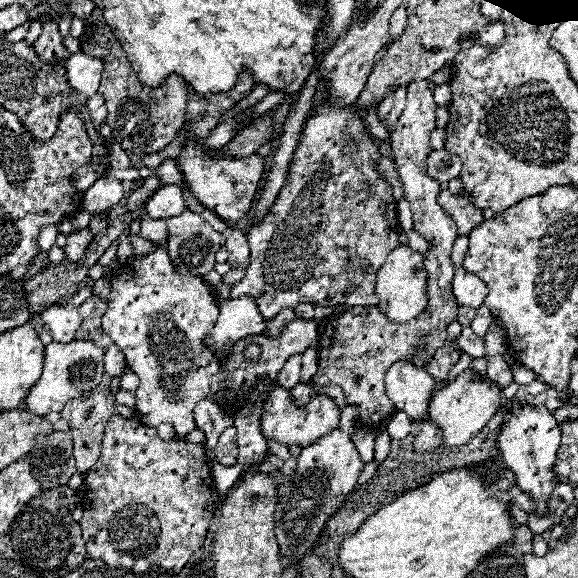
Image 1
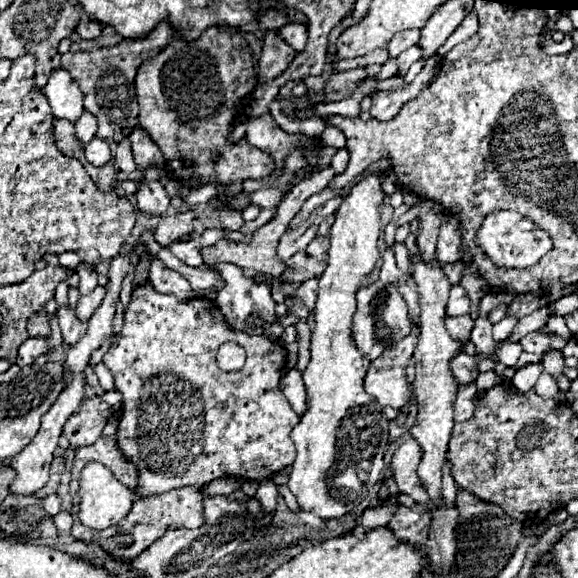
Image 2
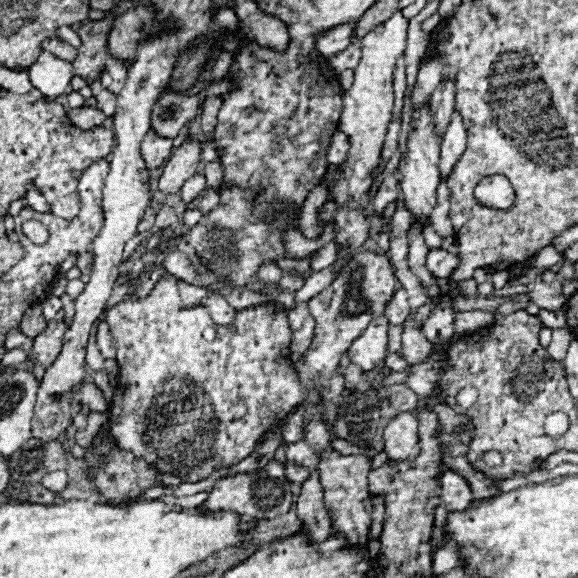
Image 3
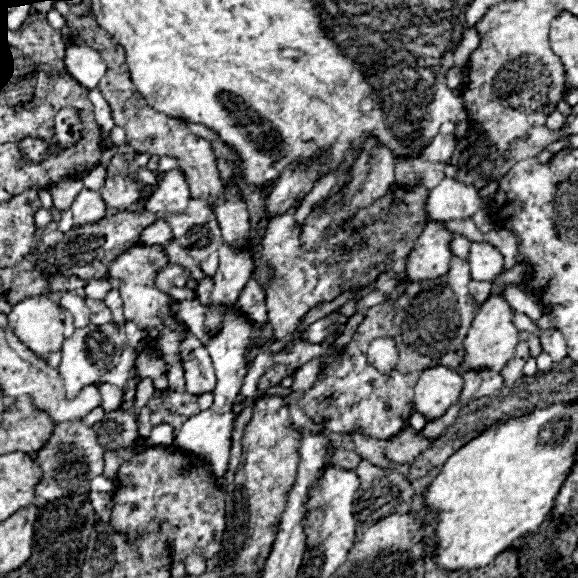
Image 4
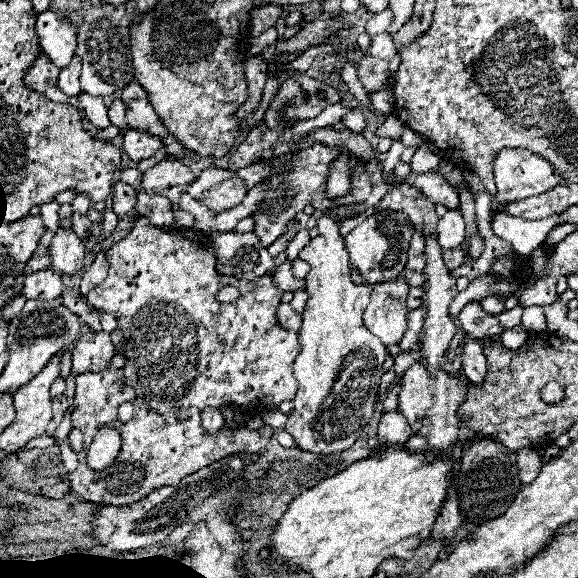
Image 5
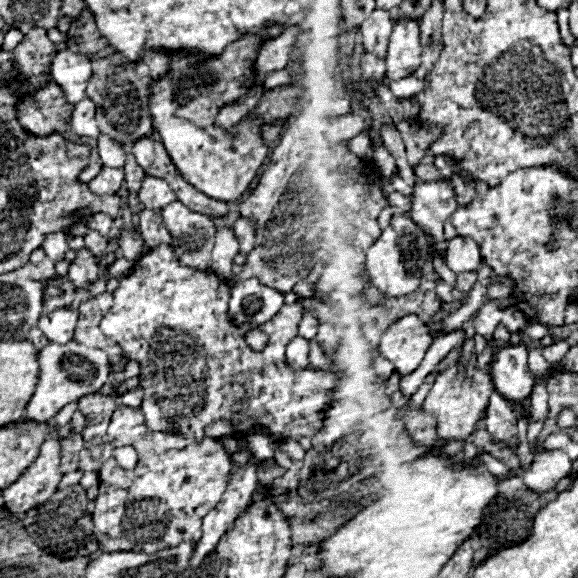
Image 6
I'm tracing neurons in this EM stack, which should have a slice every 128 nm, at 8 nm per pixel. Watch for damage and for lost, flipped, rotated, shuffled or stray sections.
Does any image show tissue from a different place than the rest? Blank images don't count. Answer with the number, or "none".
none

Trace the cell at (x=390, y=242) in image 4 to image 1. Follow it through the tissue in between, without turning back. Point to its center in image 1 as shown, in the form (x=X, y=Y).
(x=337, y=213)

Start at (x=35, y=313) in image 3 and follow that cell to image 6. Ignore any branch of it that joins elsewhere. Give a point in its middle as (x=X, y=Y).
(x=60, y=292)

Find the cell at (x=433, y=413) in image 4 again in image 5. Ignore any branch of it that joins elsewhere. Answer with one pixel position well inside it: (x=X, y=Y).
(x=387, y=315)

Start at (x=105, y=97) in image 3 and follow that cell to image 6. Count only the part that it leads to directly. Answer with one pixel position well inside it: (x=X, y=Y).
(x=135, y=175)

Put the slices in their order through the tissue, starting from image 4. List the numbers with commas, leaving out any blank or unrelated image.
4, 1, 6, 5, 2, 3

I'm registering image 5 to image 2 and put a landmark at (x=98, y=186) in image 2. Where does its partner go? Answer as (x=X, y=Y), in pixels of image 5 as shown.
(x=88, y=127)

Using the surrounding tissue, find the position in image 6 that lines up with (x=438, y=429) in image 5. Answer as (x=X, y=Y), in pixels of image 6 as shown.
(x=451, y=451)

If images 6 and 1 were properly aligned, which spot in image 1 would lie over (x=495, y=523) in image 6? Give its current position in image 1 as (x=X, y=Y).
(x=479, y=558)

